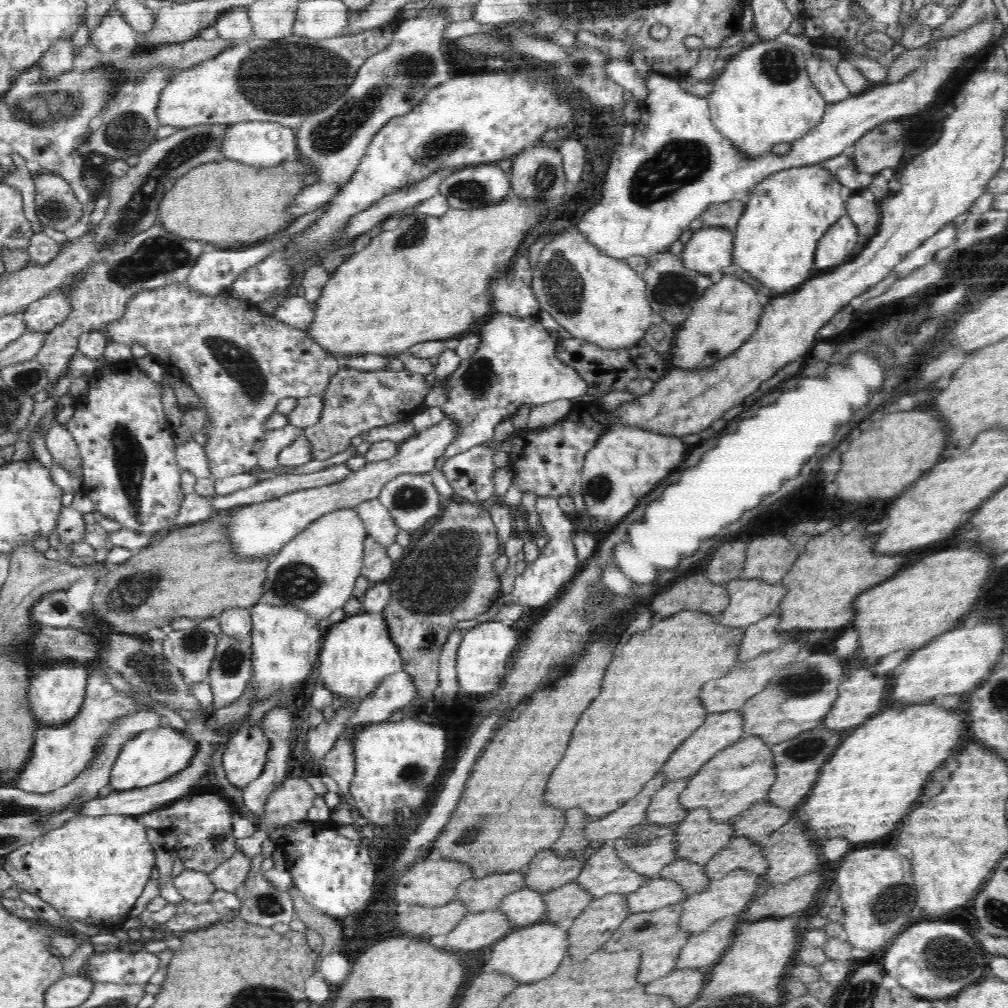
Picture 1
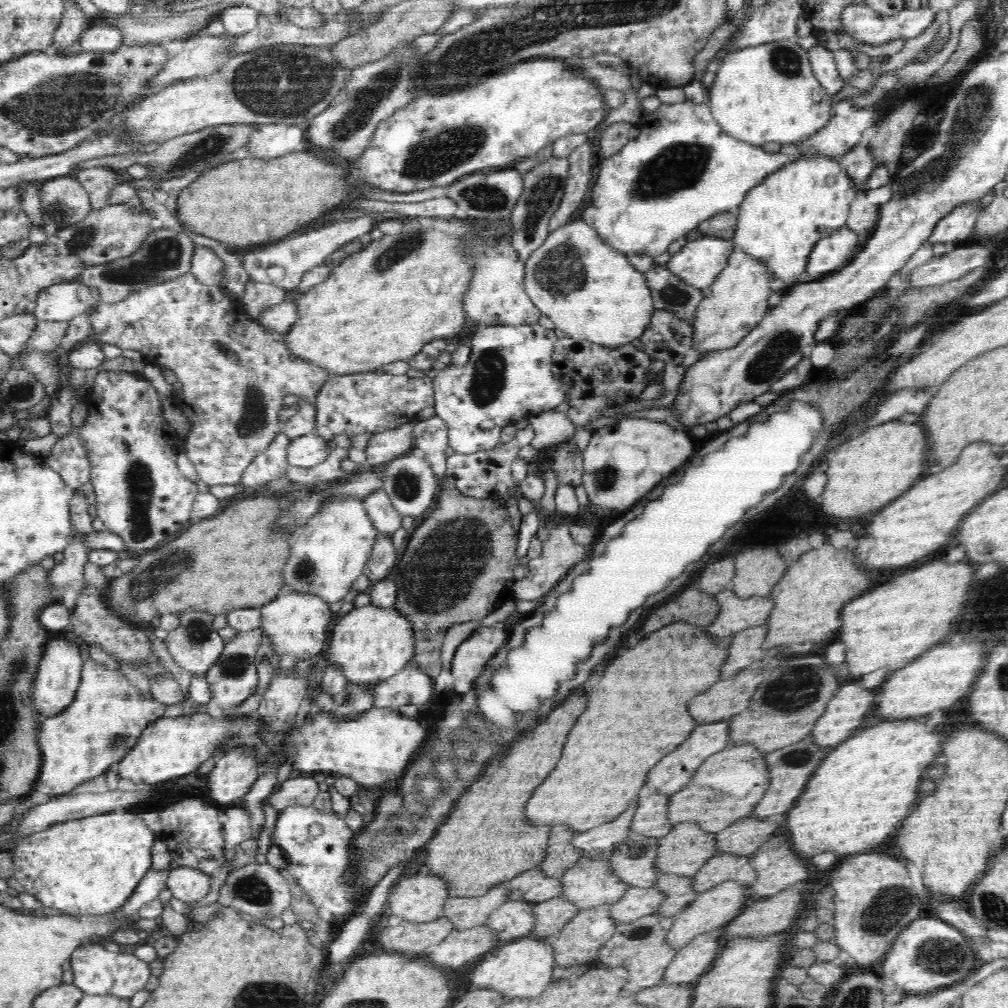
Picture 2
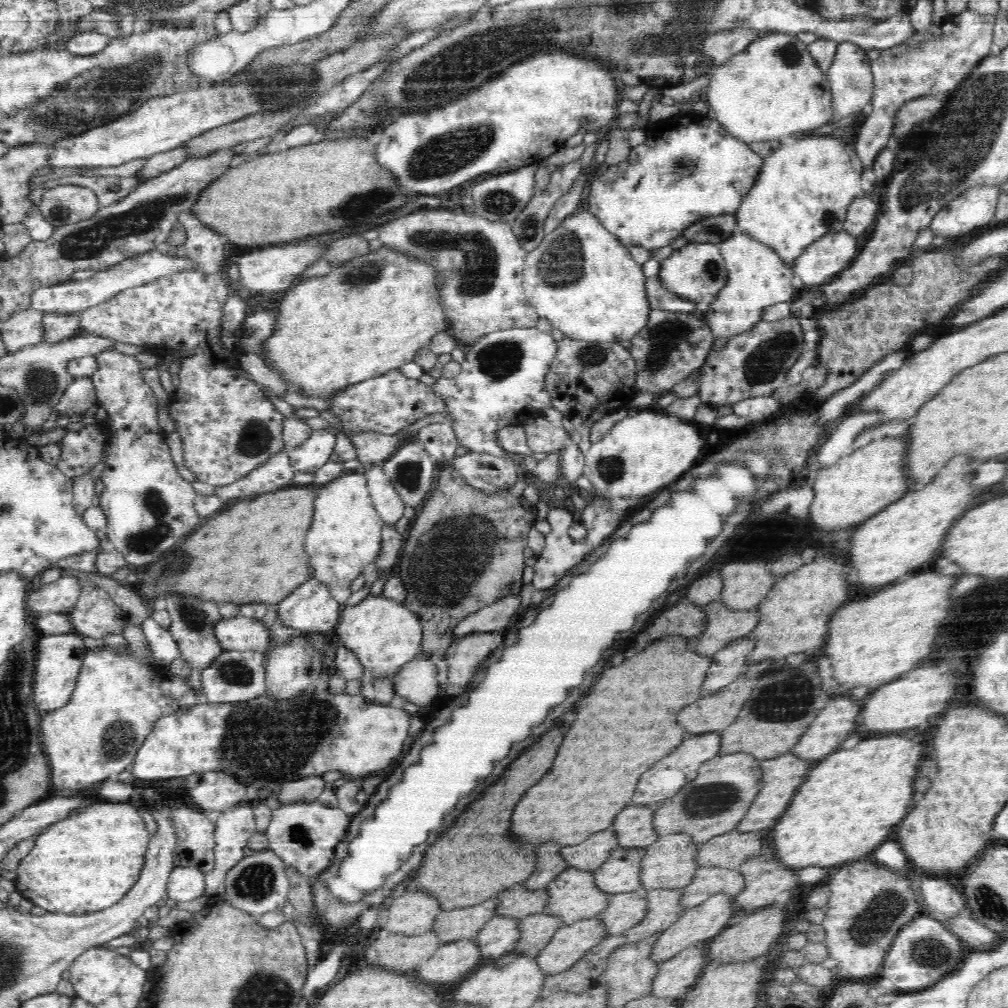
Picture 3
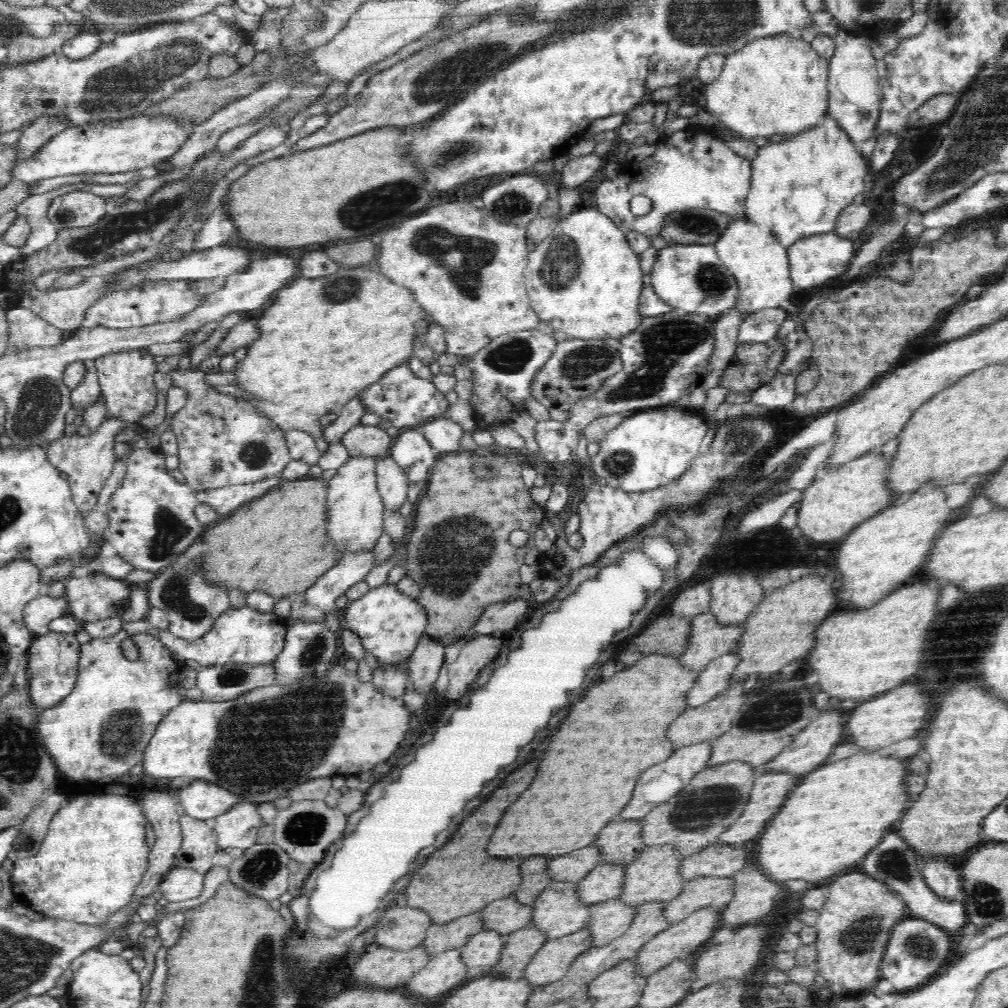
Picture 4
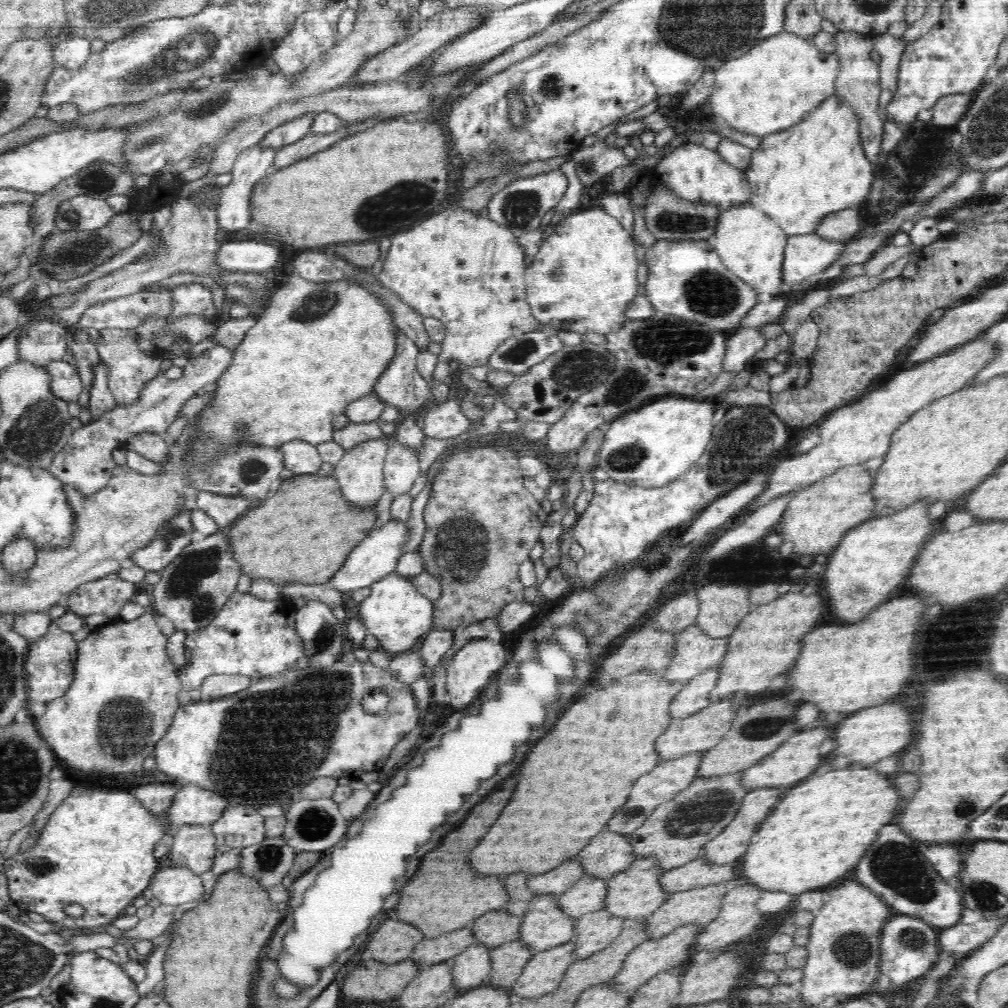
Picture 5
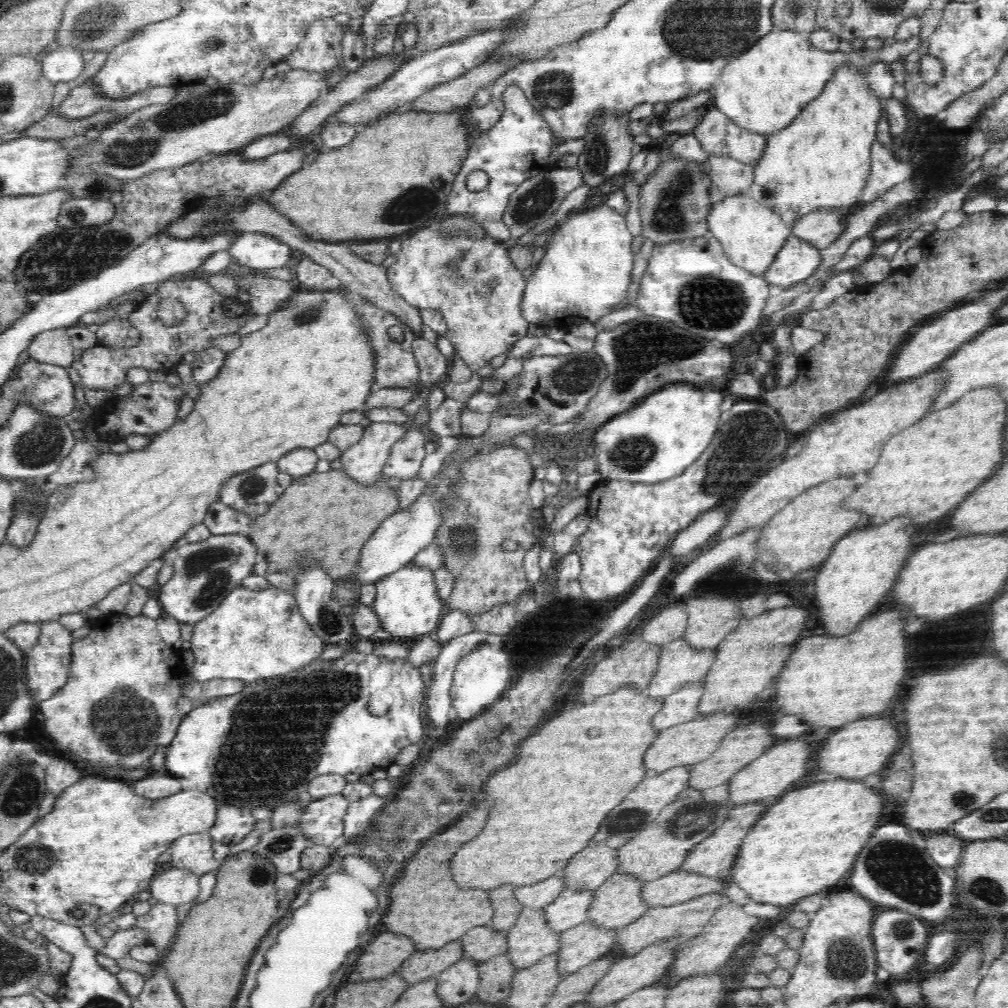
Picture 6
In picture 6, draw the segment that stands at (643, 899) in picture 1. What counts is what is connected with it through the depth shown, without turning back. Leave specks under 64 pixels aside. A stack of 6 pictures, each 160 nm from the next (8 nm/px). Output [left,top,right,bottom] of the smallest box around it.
[557,921,617,978]

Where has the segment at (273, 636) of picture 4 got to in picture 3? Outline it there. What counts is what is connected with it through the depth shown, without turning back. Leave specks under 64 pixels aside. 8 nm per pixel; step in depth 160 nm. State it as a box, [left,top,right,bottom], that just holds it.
[140,615,270,668]

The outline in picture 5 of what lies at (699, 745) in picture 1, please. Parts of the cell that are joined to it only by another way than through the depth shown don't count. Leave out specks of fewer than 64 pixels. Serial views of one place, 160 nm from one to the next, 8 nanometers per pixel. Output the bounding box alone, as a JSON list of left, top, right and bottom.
[608,752,704,836]

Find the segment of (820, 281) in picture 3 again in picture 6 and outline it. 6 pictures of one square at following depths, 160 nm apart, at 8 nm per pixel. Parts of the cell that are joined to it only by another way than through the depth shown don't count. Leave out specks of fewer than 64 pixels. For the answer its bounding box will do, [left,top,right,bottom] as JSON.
[762,234,820,287]

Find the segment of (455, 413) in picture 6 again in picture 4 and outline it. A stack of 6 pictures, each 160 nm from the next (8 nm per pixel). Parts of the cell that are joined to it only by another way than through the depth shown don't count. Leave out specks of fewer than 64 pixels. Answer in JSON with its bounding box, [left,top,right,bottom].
[421,415,465,455]

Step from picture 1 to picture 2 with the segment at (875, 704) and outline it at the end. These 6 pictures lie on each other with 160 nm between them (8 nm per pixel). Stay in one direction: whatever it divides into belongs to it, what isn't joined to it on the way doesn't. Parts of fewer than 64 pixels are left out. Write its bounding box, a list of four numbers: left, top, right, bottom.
[810,682,876,748]

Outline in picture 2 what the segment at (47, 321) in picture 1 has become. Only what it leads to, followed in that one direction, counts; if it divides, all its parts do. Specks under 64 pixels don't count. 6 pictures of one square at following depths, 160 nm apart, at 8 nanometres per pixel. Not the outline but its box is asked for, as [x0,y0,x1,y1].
[33,280,100,321]

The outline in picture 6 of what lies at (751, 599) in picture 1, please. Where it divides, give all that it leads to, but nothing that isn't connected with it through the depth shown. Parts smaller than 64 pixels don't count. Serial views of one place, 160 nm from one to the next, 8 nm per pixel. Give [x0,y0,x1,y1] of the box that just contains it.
[648,637,715,698]

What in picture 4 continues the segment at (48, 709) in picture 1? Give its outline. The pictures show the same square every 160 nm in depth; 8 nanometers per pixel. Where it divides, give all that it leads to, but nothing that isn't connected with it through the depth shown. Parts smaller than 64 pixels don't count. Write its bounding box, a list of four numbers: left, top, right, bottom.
[27,632,81,709]

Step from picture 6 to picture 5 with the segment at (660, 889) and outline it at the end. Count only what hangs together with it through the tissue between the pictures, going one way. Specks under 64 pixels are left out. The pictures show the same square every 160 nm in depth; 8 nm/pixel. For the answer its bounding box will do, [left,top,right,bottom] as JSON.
[659,858,740,896]

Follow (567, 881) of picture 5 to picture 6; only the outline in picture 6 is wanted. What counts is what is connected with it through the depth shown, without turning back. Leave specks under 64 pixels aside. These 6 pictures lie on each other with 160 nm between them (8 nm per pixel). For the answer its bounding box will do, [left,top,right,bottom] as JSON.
[514,873,565,909]

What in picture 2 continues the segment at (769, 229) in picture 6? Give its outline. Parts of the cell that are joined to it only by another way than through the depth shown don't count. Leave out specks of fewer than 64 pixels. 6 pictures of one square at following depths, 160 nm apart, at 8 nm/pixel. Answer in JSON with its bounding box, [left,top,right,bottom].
[692,251,775,354]

